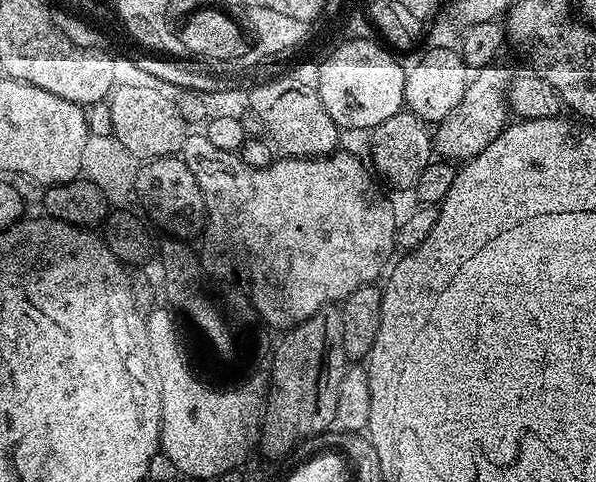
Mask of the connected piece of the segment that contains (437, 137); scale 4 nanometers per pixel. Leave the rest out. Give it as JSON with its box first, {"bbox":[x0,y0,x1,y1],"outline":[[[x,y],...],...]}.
{"bbox":[433,65,512,161],"outline":[[[491,65],[477,68],[473,72],[468,89],[464,89],[464,98],[460,101],[460,105],[456,105],[456,109],[452,109],[452,113],[443,123],[437,124],[433,128],[434,150],[443,160],[465,161],[475,159],[481,151],[488,149],[488,145],[492,145],[492,141],[496,141],[496,137],[500,137],[500,133],[508,125],[511,113],[510,107],[506,104],[506,97],[510,90],[512,71],[509,71],[506,67],[498,66]]]}

